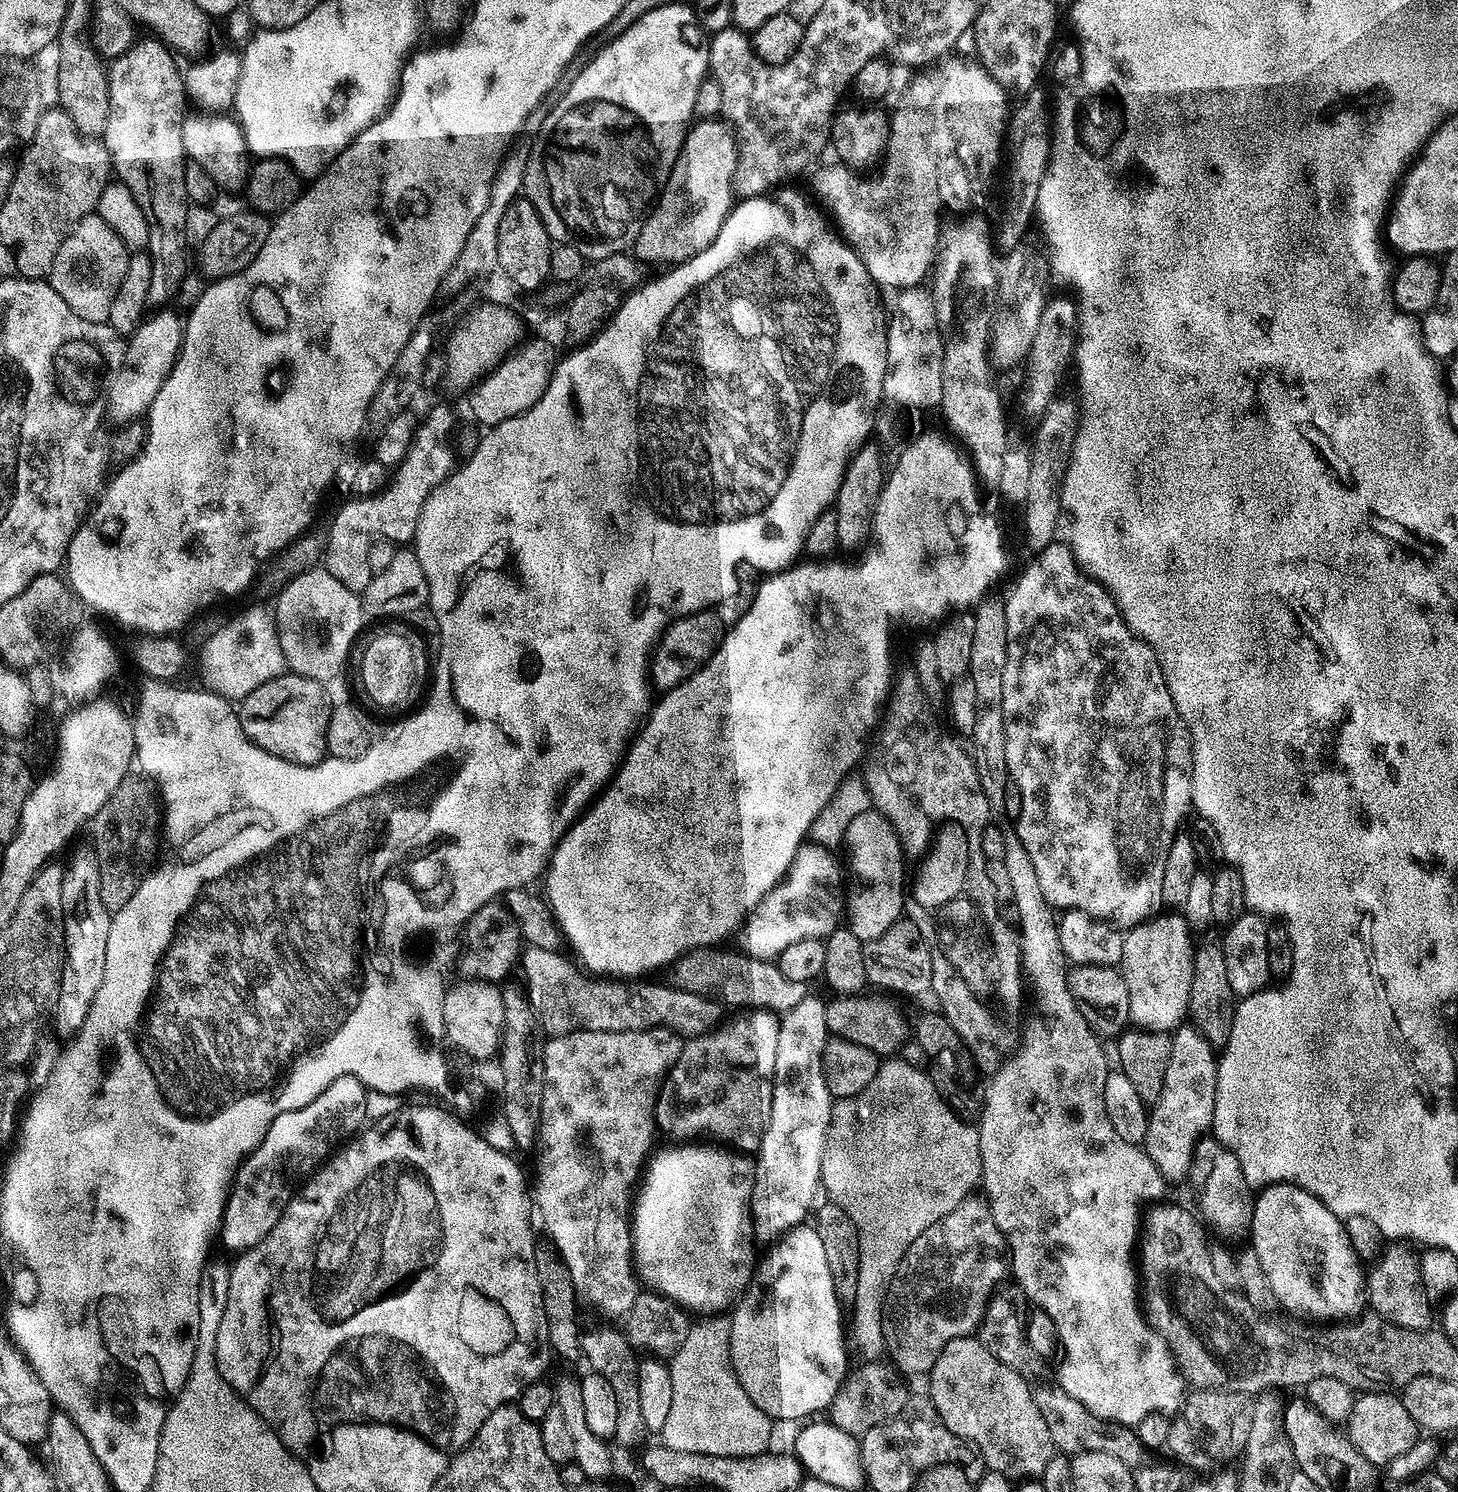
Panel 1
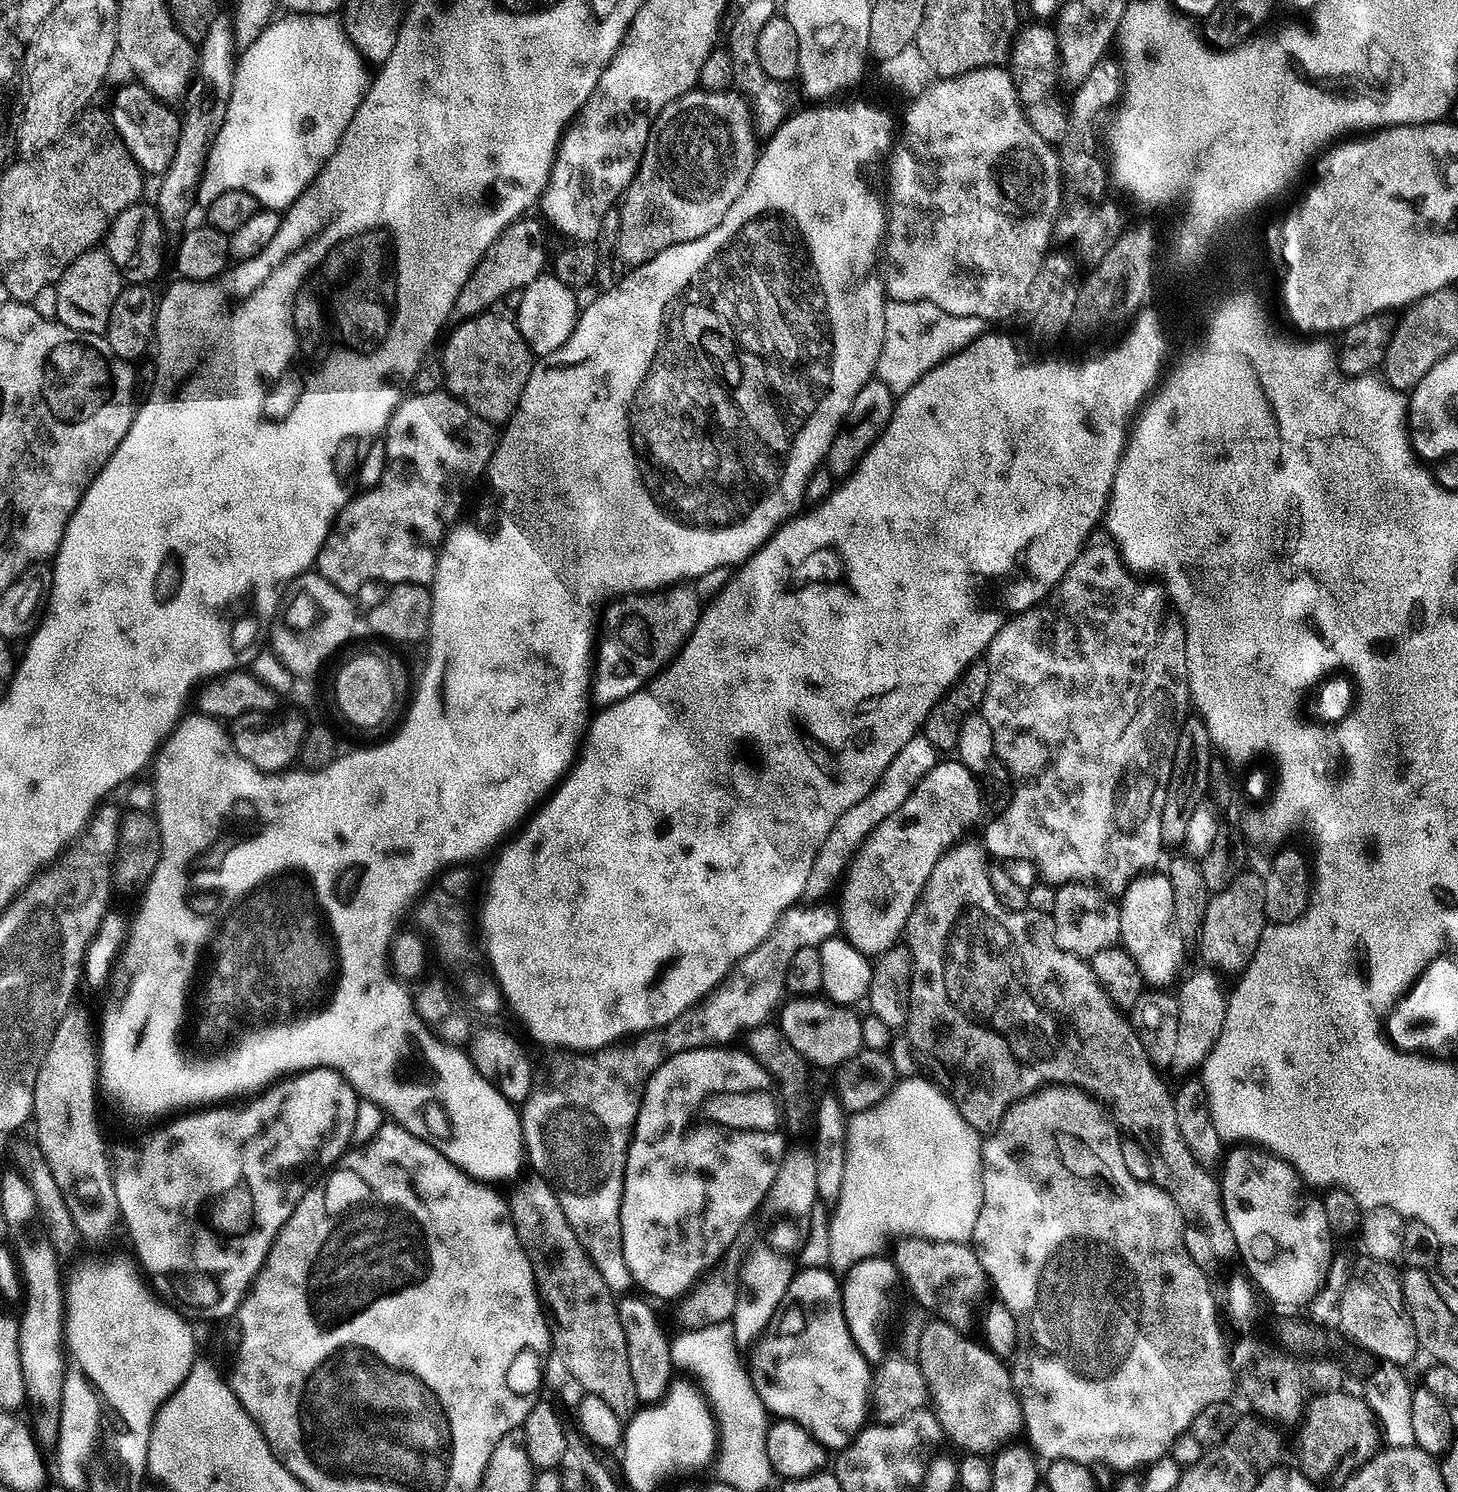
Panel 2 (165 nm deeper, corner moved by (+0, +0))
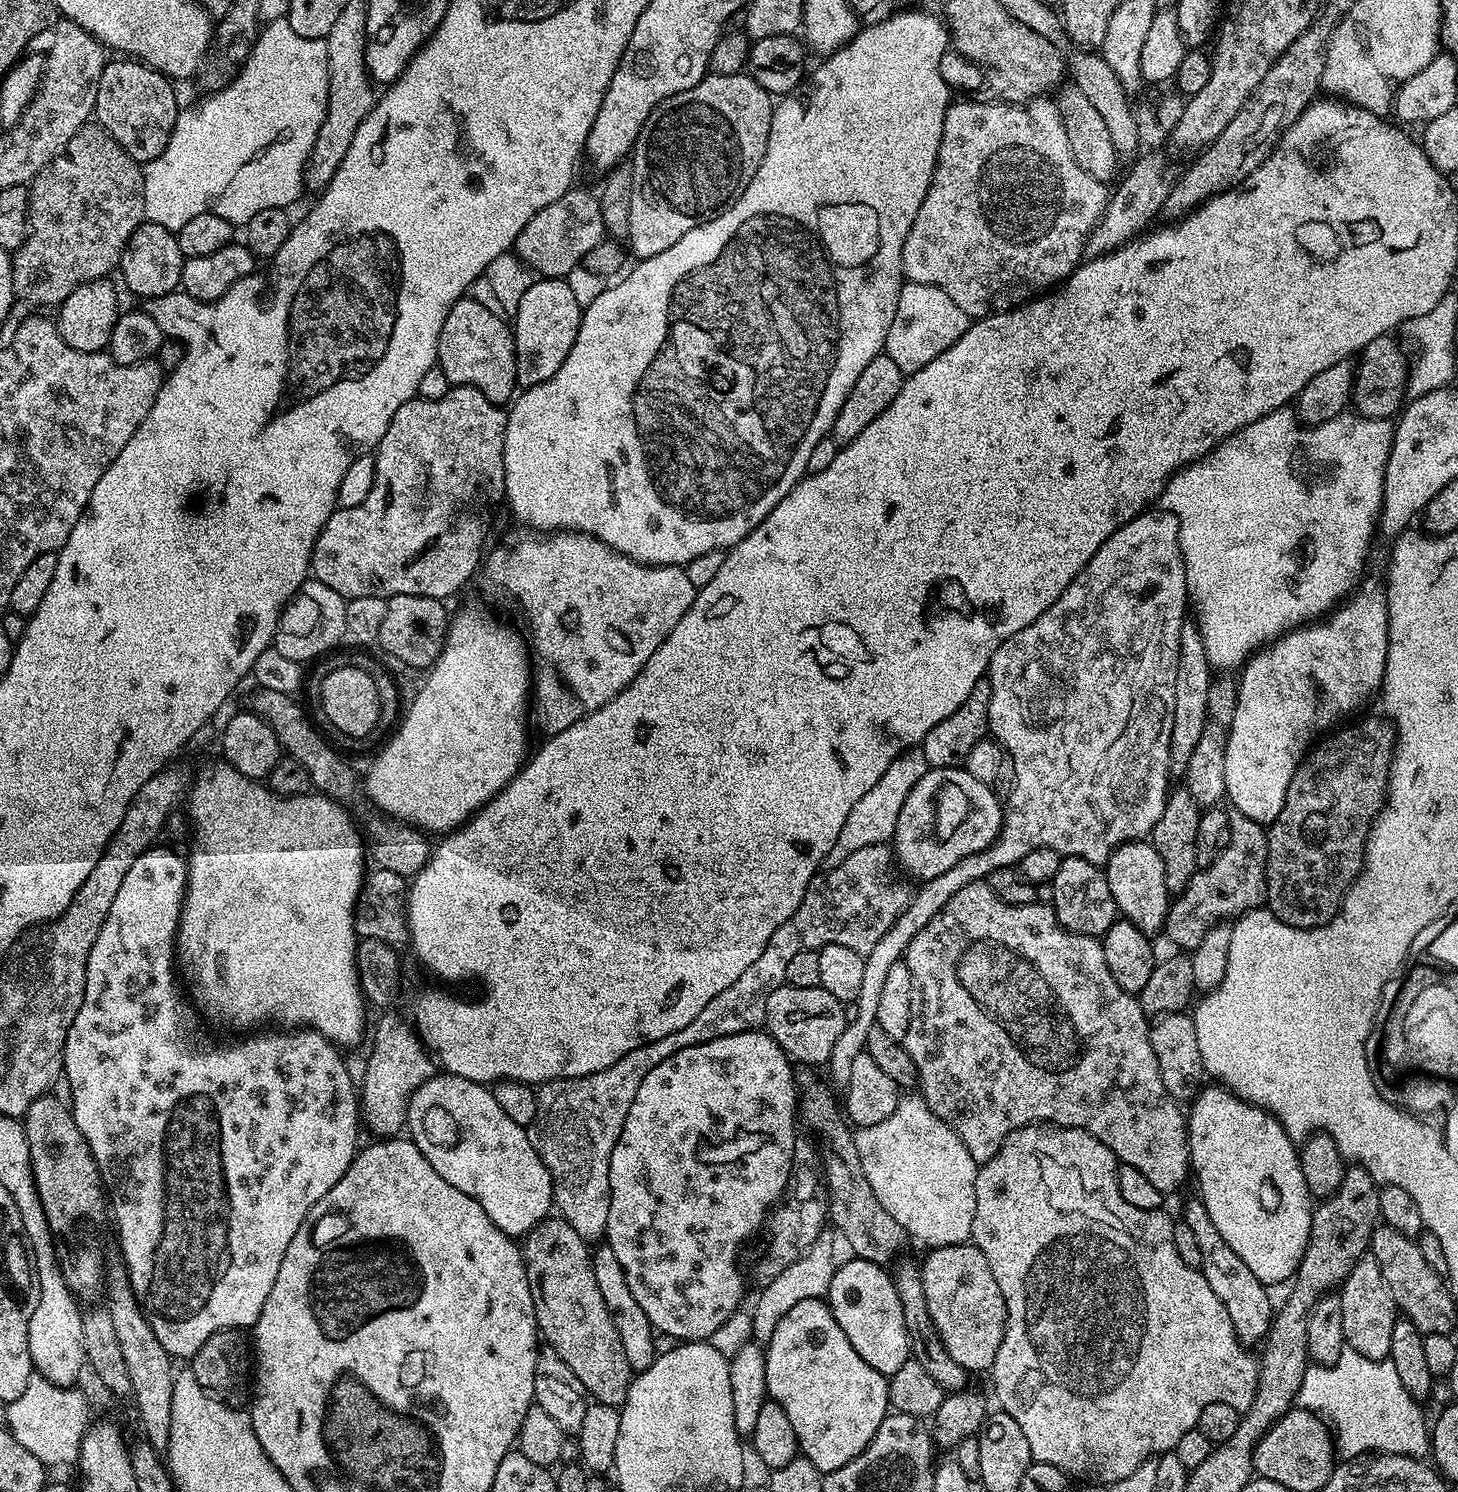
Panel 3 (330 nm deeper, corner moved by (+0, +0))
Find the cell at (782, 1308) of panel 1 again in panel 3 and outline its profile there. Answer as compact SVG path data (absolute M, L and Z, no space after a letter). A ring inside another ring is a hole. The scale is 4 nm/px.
M806 1298L806 1302L798 1302L798 1306L794 1306L782 1322L778 1322L772 1341L766 1345L764 1365L769 1397L782 1406L786 1418L790 1418L790 1426L794 1426L800 1452L807 1460L814 1462L814 1466L818 1466L821 1474L838 1470L862 1454L874 1438L878 1426L882 1426L884 1417L889 1415L889 1377L862 1362L858 1350L850 1346L850 1338L842 1334L842 1326L838 1326L823 1299Z

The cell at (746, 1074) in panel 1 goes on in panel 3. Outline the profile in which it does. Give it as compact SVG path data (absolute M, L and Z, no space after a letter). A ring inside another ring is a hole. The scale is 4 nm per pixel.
M764 1030L730 1034L714 1038L705 1044L690 1046L686 1050L678 1050L673 1056L654 1066L654 1070L650 1070L646 1078L642 1078L638 1094L634 1094L634 1102L630 1102L630 1114L626 1114L622 1134L610 1154L608 1177L612 1197L606 1242L614 1250L614 1258L622 1262L626 1282L638 1306L642 1306L646 1318L650 1318L653 1329L659 1335L671 1336L676 1342L707 1341L741 1307L740 1299L744 1296L746 1276L736 1269L736 1255L740 1252L743 1240L750 1239L759 1228L761 1231L765 1227L770 1209L785 1195L788 1179L792 1176L794 1142L798 1138L796 1124L798 1128L798 1089L793 1061L781 1044Z

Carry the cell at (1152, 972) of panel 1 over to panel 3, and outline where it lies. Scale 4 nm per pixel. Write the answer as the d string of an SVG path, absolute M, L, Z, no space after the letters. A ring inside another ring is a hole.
M1130 840L1120 844L1108 859L1106 875L1119 915L1142 932L1159 933L1168 913L1170 893L1166 886L1162 858L1158 858L1158 850L1154 850L1151 842Z

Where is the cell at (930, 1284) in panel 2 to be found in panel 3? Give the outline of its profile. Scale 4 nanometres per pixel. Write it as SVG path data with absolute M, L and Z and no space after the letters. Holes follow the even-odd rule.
M800 1070L796 1072L798 1089L798 1116L812 1132L820 1132L824 1144L819 1145L824 1170L824 1185L828 1188L828 1215L835 1231L850 1242L853 1257L873 1260L875 1264L887 1265L888 1260L895 1261L904 1248L906 1233L894 1218L878 1202L866 1174L862 1170L862 1158L858 1158L858 1146L853 1129L842 1111L841 1105L832 1097L833 1091L818 1077L815 1071Z

